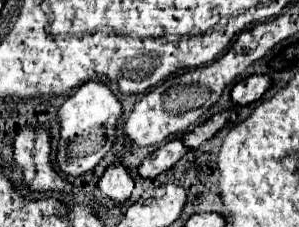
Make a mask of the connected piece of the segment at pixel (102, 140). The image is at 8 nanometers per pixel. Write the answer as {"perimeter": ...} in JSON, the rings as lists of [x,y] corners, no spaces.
{"perimeter":[[[98,80],[82,84],[76,90],[76,94],[72,94],[58,110],[62,130],[60,130],[60,144],[58,144],[56,158],[58,158],[60,170],[70,176],[80,176],[80,174],[90,172],[112,148],[112,144],[114,144],[112,126],[116,126],[122,112],[124,112],[122,102],[112,92],[110,86],[106,86],[104,82],[98,82]]]}

